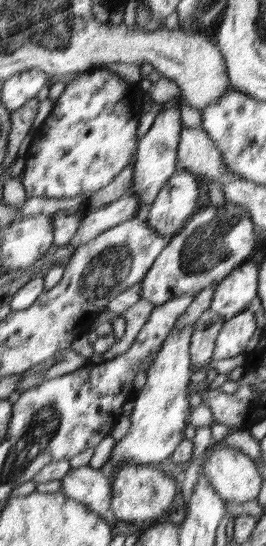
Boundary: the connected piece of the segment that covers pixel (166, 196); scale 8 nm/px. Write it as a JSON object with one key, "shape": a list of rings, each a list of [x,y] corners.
{"shape":[[[187,169],[175,172],[144,214],[145,224],[163,236],[177,235],[186,226],[185,218],[197,213],[197,198],[197,174]]]}

